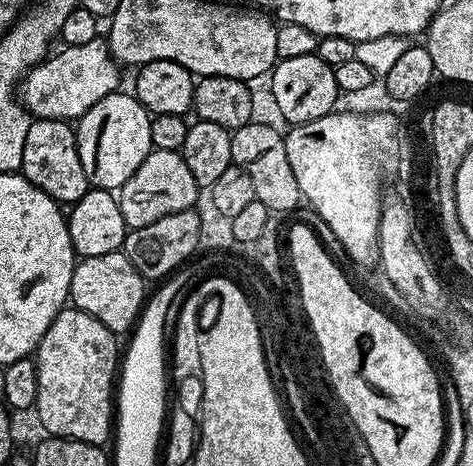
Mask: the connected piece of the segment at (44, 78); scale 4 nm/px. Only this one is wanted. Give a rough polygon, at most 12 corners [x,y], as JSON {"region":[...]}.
{"region":[[101,39],[20,81],[31,117],[74,122],[119,91]]}

